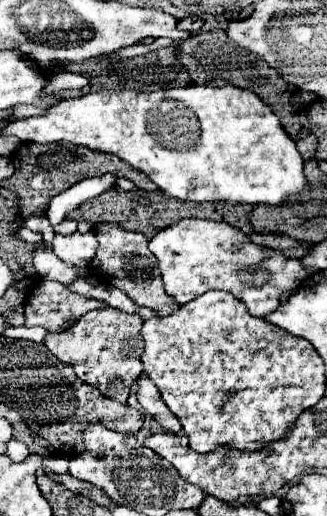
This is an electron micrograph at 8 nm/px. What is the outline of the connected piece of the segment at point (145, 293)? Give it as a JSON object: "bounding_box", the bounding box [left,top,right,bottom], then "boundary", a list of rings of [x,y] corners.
{"bounding_box":[90,225,180,317],"boundary":[[[96,225],[94,235],[98,237],[98,253],[94,255],[94,261],[90,261],[90,273],[94,273],[94,277],[98,277],[104,285],[124,291],[136,305],[158,311],[160,317],[166,317],[180,307],[166,295],[156,257],[150,253],[148,239],[142,237],[142,233],[126,231],[120,225]]]}

